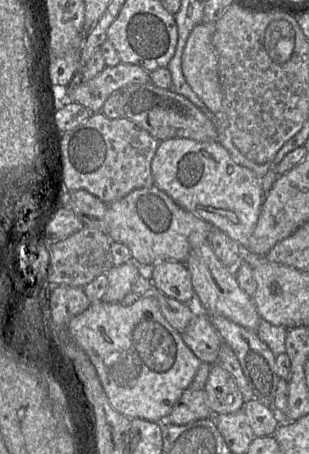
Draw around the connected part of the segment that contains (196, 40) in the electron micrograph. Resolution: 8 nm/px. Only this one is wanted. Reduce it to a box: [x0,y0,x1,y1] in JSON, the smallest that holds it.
[182,22,223,114]

